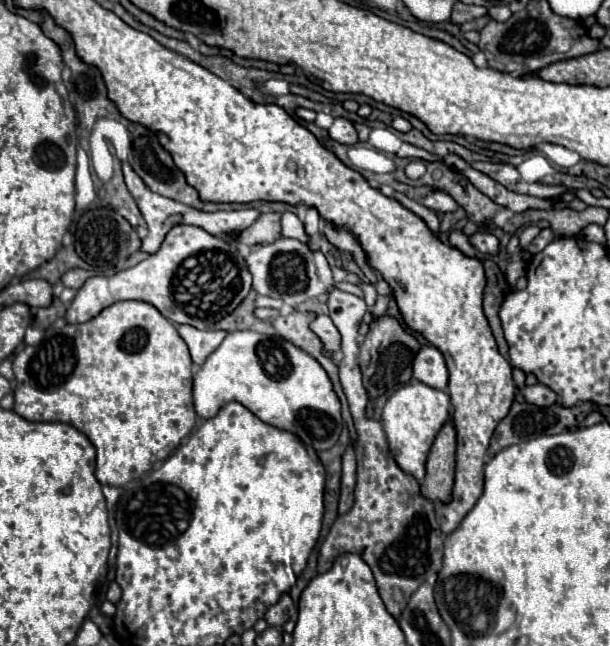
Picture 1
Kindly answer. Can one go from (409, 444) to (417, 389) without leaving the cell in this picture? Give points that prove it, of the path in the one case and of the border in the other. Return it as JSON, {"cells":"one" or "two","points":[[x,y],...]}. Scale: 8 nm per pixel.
{"cells":"one","points":[[406,440],[401,421],[399,404]]}

